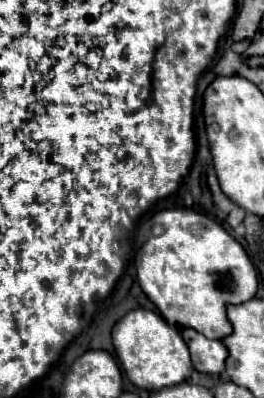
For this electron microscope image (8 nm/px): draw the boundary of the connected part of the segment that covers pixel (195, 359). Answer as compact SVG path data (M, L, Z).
M190 328L182 330L182 338L190 348L192 364L198 372L204 372L204 374L224 372L228 350L222 344L222 340L208 340L206 336L202 336Z

